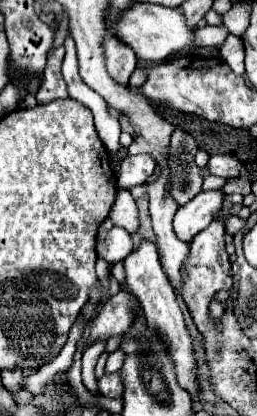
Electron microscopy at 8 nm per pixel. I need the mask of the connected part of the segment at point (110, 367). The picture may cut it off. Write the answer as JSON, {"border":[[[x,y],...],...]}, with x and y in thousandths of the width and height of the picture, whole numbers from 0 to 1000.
{"border":[[[451,839],[444,849],[428,849],[428,853],[420,853],[420,868],[412,868],[405,897],[451,897],[451,892],[467,892],[482,863],[490,863],[490,858],[482,858],[482,849],[475,849],[467,839]]]}

